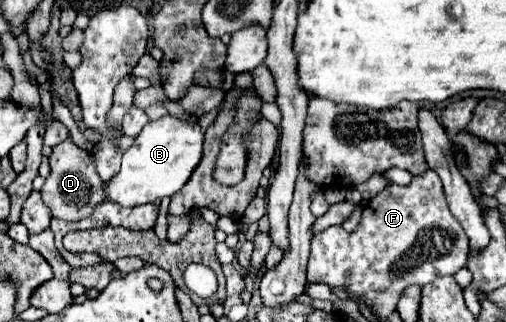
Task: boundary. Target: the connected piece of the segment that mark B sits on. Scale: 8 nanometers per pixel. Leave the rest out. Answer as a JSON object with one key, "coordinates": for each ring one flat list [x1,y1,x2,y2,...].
{"coordinates":[[186,113,188,119,178,115,166,115,158,121,148,121,142,133,134,139,132,147,122,157,120,173,108,181,106,195,124,207,154,203,162,197,172,197,190,179,194,167,202,159,204,131,200,127,200,115]]}

